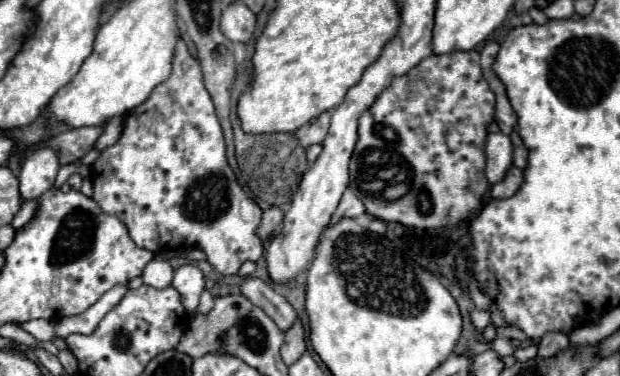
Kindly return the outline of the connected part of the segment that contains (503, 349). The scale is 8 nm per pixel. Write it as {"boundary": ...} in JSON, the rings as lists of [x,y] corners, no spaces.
{"boundary":[[[496,336],[496,340],[494,340],[492,348],[501,358],[513,355],[516,350],[516,347],[512,345],[510,341],[510,338],[499,336]]]}

